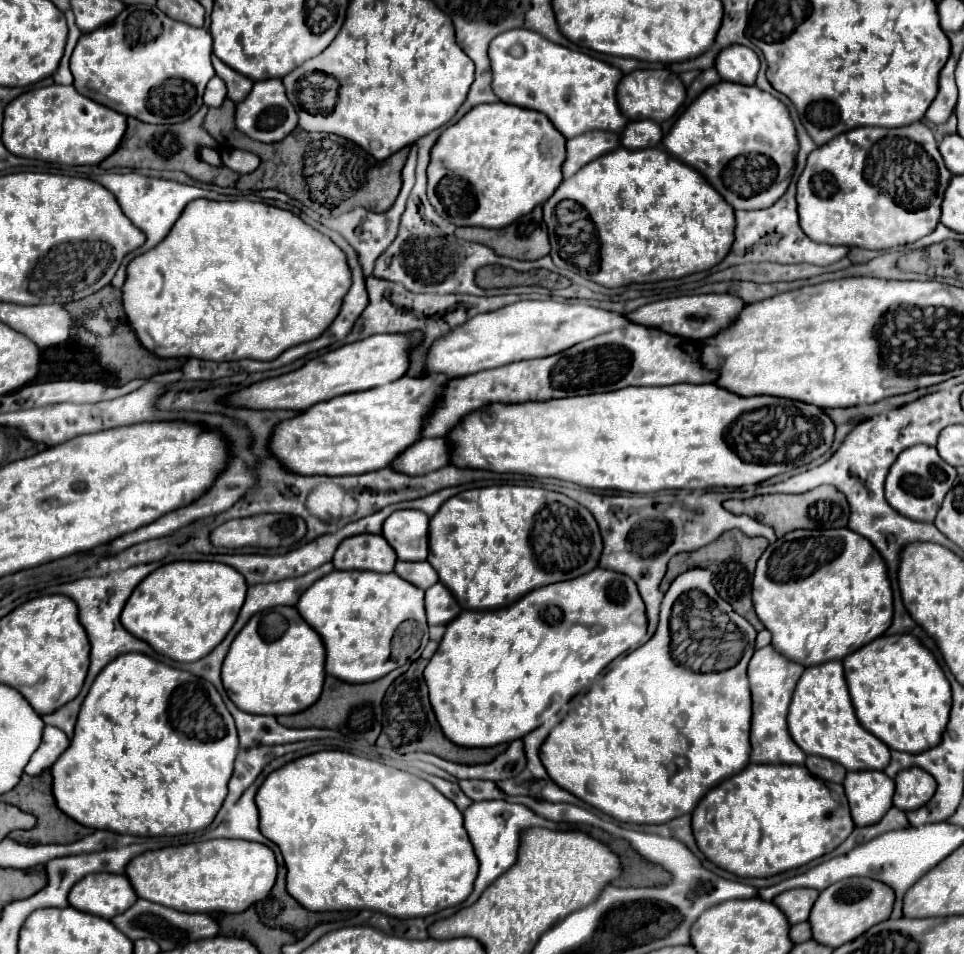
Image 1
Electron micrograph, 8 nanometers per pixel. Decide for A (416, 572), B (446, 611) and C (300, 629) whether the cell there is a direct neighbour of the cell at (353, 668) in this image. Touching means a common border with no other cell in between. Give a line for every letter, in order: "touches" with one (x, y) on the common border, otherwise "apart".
A: touches (408, 581)
B: touches (424, 607)
C: touches (317, 633)

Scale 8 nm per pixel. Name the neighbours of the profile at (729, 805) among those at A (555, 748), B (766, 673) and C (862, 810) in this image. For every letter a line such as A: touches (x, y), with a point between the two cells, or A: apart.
A: touches (717, 785)
B: touches (776, 763)
C: touches (848, 805)

